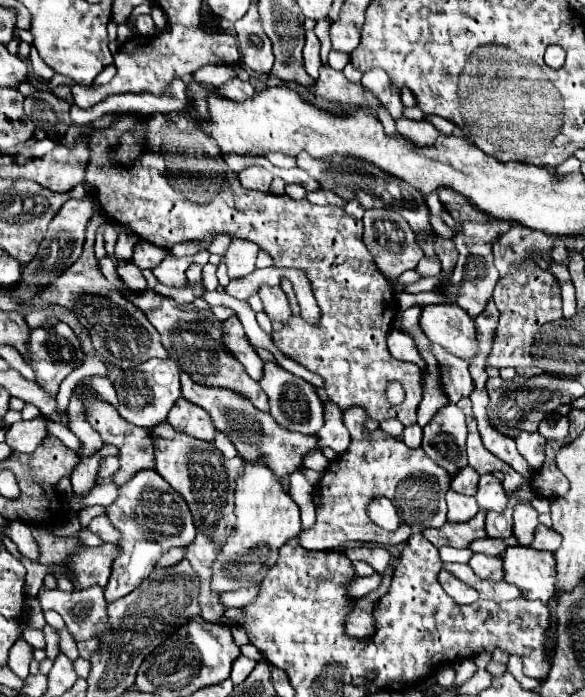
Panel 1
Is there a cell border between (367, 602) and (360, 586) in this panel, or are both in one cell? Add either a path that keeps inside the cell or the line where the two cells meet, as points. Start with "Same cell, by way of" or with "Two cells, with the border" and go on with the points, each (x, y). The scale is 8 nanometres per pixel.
Two cells, with the border (353, 598), (363, 597), (364, 595), (371, 593), (375, 588), (378, 588), (379, 582), (381, 582), (380, 575)

